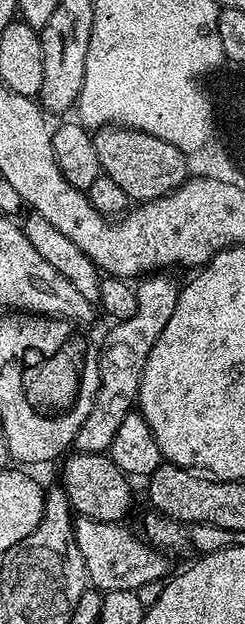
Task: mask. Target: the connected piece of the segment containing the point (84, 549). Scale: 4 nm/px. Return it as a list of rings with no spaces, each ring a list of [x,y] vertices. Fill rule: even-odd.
[[[76,515],[75,542],[81,550],[85,562],[87,578],[92,589],[100,593],[113,590],[136,592],[139,586],[147,582],[166,581],[172,571],[166,551],[152,547],[146,539],[134,536],[124,525],[109,520],[94,520],[88,516]],[[168,571],[168,572],[167,572]]]

